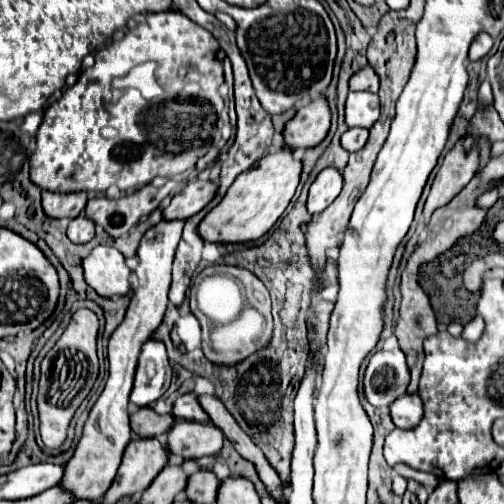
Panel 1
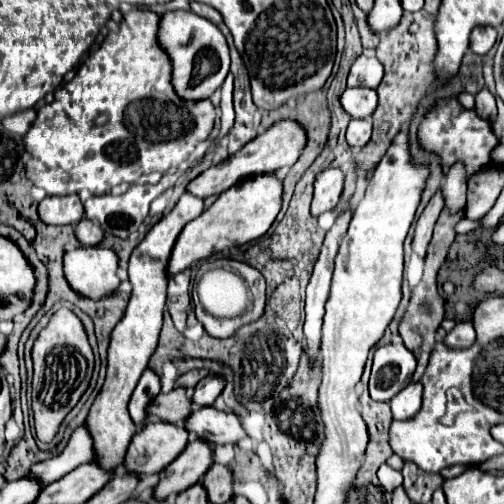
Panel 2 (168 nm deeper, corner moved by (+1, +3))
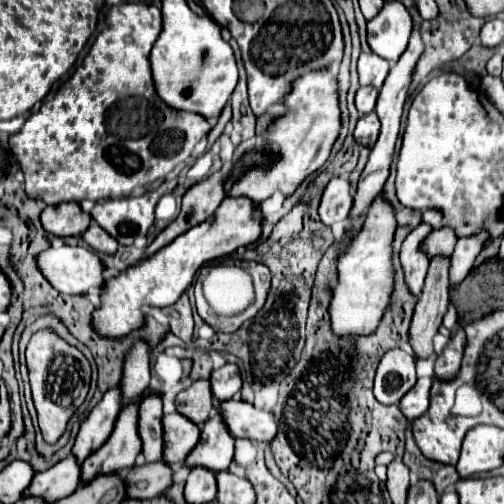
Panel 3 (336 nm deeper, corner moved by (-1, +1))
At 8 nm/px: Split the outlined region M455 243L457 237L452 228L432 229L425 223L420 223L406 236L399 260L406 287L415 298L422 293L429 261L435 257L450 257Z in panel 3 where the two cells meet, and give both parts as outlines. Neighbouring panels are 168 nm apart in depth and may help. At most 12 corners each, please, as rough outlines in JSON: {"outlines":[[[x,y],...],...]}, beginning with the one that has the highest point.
{"outlines":[[[420,223],[407,235],[400,264],[409,292],[419,297],[429,260],[421,242],[432,227]],[[431,230],[421,242],[429,261],[450,257],[457,243],[454,230]]]}

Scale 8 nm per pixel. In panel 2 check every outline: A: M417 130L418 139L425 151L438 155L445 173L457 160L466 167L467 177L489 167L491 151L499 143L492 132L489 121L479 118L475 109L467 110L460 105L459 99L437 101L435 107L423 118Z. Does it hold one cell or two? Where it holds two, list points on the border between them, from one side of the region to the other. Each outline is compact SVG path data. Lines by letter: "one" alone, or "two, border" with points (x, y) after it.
A: one

